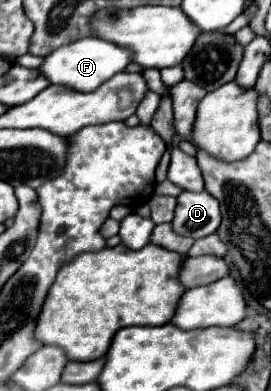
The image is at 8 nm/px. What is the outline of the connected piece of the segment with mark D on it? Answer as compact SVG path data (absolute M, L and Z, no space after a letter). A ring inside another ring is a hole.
M183 191L177 197L177 209L173 219L173 231L185 237L201 239L217 231L221 225L219 201L207 191L193 193Z

